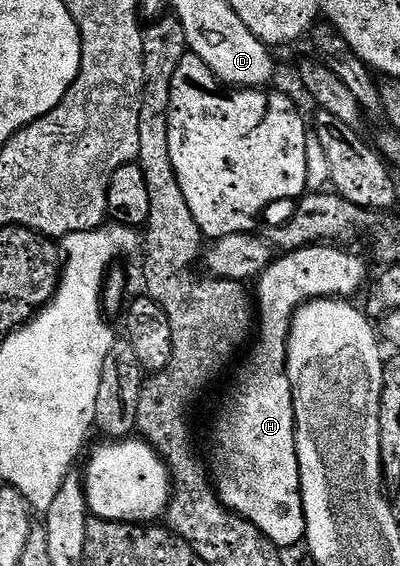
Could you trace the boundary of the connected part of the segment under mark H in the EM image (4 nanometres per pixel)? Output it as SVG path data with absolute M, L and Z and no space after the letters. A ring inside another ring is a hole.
M337 244L290 250L274 257L270 266L256 279L255 306L259 311L259 329L252 343L253 351L237 374L237 383L221 414L221 427L209 442L207 462L217 497L228 510L247 519L279 548L300 547L305 541L297 425L291 380L285 371L289 329L297 307L306 302L315 298L349 300L354 297L352 294L360 292L361 285L363 290L370 277L369 270L364 260L349 250L352 249Z

